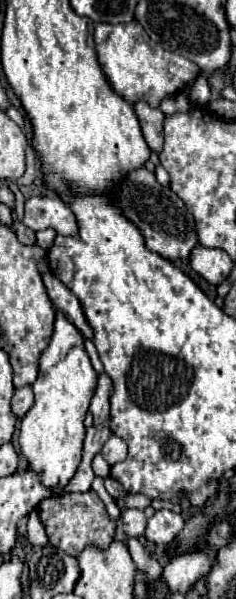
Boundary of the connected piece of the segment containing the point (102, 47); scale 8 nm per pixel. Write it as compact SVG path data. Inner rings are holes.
M132 21L130 25L96 25L94 41L104 77L108 79L112 91L130 105L136 101L146 101L150 107L158 107L162 99L180 93L200 75L200 69L192 61L154 43L138 21Z

